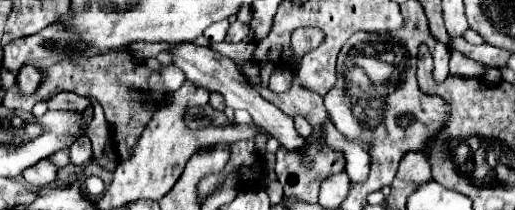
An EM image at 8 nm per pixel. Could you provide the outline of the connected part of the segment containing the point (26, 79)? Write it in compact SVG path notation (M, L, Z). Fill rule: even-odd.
M24 65L20 69L20 73L16 75L16 81L20 85L20 91L22 93L32 93L36 89L36 85L40 83L40 75L42 75L40 69L36 69L32 65Z

